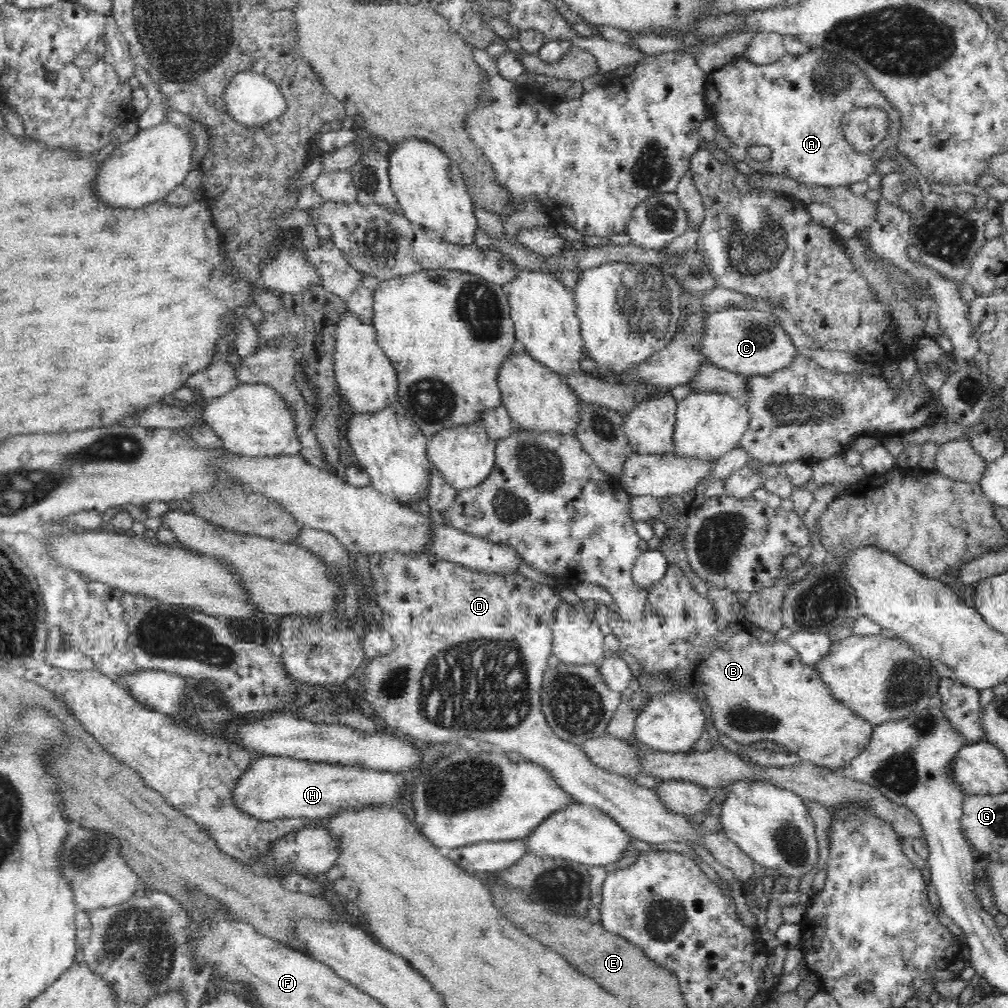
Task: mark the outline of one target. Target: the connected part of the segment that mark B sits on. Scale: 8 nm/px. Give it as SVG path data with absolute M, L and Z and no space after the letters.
M670 563L668 565L668 570L666 570L666 576L664 576L660 582L652 584L647 592L648 606L646 606L646 614L644 614L644 618L642 618L640 622L624 622L618 614L618 609L615 603L612 602L608 605L608 624L612 629L612 633L620 638L621 649L634 656L640 664L640 667L642 667L642 670L646 673L650 675L652 675L652 673L665 674L667 677L670 677L672 681L676 681L676 685L680 685L683 690L690 691L696 699L698 699L698 692L702 690L704 698L712 709L711 723L712 731L715 735L724 734L724 736L728 736L736 743L742 745L749 745L765 740L777 742L778 744L782 744L782 746L786 746L788 751L798 754L798 756L804 761L809 761L819 767L838 770L841 770L842 767L844 767L844 764L850 763L851 760L854 760L856 756L860 756L860 754L868 748L868 744L870 744L870 740L872 740L872 734L874 734L874 729L877 728L877 725L871 724L871 722L865 720L862 716L859 716L859 714L853 712L843 700L834 696L831 686L821 678L821 675L817 670L802 663L796 651L794 651L786 641L778 640L775 633L762 630L755 624L746 620L726 621L719 618L718 615L716 615L714 606L712 606L710 600L708 600L708 597L704 594L698 593L696 589L692 587L692 584L678 565L672 565Z

